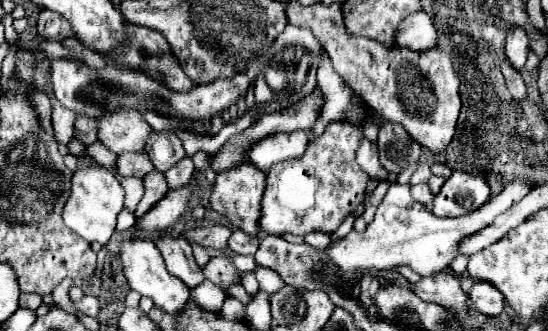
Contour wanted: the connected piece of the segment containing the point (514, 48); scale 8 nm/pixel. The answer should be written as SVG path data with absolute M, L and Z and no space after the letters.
M512 25L508 29L508 35L506 35L506 57L510 61L510 65L520 71L526 63L526 57L528 57L528 35L522 27L516 27Z

